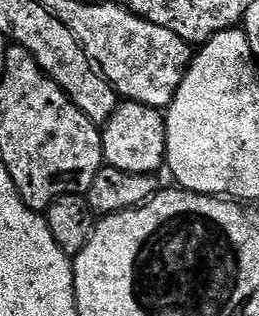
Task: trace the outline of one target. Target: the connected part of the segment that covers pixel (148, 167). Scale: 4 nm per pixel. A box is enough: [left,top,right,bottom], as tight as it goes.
[101,101,166,173]

